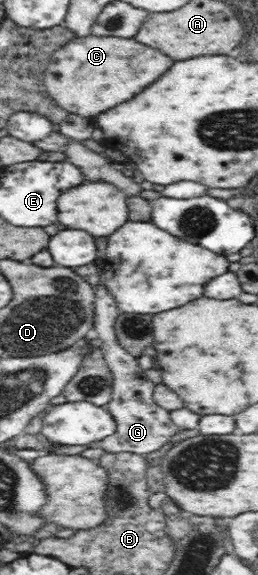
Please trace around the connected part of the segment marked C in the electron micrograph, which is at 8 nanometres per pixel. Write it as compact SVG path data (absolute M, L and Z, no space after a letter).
M97 36L75 37L63 48L51 53L43 74L48 96L67 112L93 119L110 108L133 98L137 92L155 82L173 60L155 48L135 42L133 38Z

